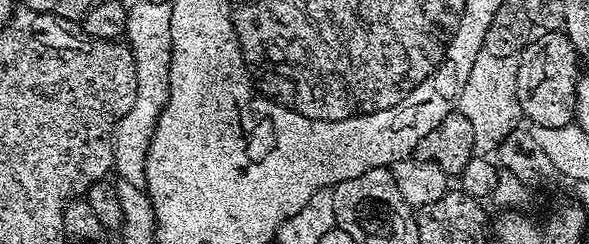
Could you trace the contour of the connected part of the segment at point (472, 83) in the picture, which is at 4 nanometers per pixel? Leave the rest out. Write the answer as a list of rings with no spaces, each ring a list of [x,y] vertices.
[[[483,51],[470,69],[470,78],[466,78],[458,110],[474,130],[477,153],[495,153],[499,144],[521,123],[522,113],[516,93],[516,66],[517,61],[511,56],[495,56]]]

